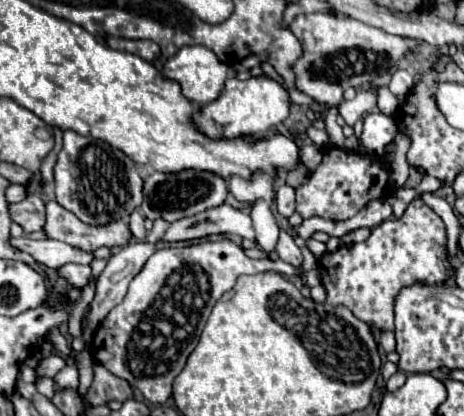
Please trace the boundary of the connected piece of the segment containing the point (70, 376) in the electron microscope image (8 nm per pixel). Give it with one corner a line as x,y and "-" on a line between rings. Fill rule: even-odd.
66,365
54,376
54,382
60,388
78,388
78,370
69,368
69,365

